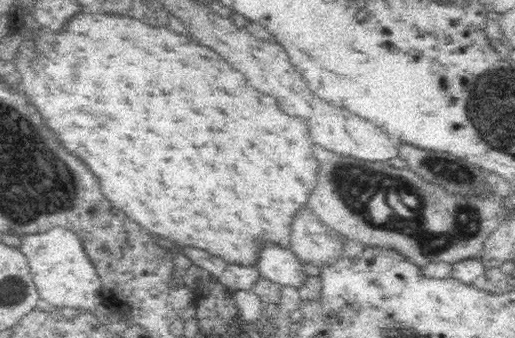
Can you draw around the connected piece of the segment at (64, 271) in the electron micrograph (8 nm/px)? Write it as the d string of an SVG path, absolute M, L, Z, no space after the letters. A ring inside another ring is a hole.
M57 227L55 237L53 237L53 231L43 235L29 235L23 241L21 249L33 265L33 281L37 285L39 295L45 301L67 309L81 307L81 310L93 310L100 305L103 287L101 278L95 271L91 259L87 257L83 243L73 231L69 231L67 227Z

